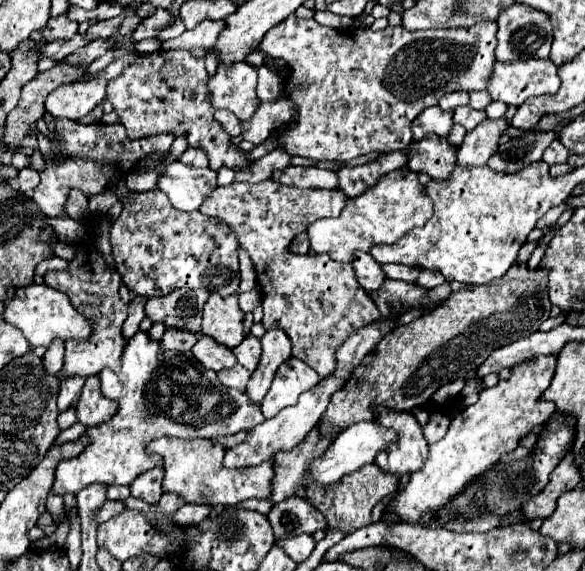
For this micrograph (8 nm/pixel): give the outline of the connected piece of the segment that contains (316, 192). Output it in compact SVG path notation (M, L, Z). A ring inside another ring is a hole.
M267 179L257 185L231 183L217 187L199 209L207 217L229 223L231 231L237 233L239 245L251 255L257 281L263 287L263 327L281 327L293 343L295 357L289 357L279 367L269 393L261 401L265 419L271 419L283 407L295 405L301 393L313 389L321 377L329 377L335 371L337 347L359 327L381 319L373 299L357 283L351 263L335 263L329 257L293 255L289 251L291 241L309 223L339 215L345 201L347 197L337 189L295 189Z

